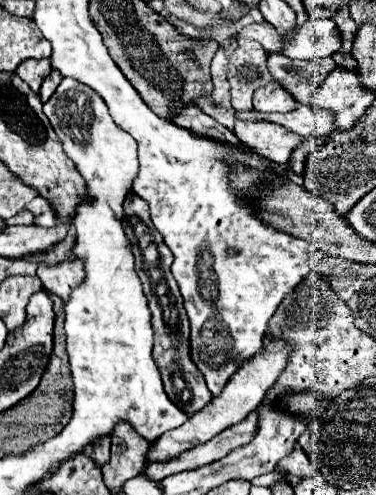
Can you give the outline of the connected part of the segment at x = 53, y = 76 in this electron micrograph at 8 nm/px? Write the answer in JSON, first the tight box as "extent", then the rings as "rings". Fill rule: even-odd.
{"extent":[40,69,64,101],"rings":[[[52,69],[50,71],[50,75],[44,79],[44,83],[42,83],[42,89],[40,89],[40,99],[42,101],[48,101],[48,97],[56,91],[56,87],[60,85],[60,81],[62,81],[64,77],[56,71],[56,69]]]}

